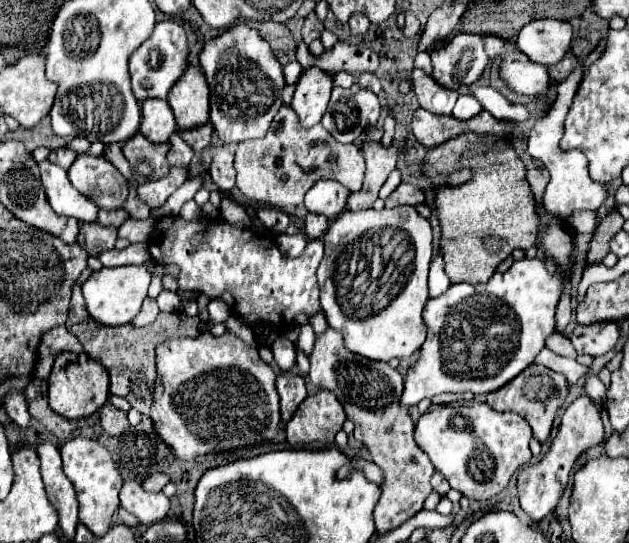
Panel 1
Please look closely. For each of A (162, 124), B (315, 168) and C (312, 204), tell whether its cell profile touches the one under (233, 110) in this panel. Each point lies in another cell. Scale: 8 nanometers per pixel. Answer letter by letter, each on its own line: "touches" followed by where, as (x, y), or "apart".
A: apart
B: touches (251, 139)
C: apart

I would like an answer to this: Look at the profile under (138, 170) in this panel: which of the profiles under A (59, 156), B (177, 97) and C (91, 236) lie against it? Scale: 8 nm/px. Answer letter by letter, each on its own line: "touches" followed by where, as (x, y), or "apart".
A: apart
B: apart
C: apart

